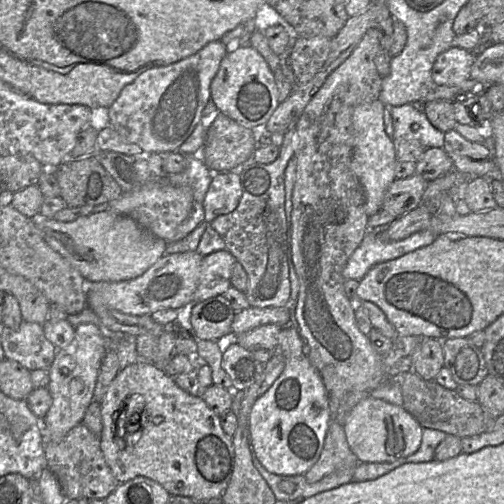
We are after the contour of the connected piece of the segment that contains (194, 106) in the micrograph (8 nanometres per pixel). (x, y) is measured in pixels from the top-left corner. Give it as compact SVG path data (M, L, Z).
M215 40L177 62L155 66L143 71L121 90L117 99L108 107L110 126L128 142L138 144L144 154L177 151L201 120L202 111L211 98L211 81L226 54L226 45L221 40Z

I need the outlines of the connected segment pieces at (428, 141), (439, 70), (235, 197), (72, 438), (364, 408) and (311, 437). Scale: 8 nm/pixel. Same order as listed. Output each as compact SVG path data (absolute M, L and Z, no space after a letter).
M412 104L389 108L393 119L395 150L403 140L416 140L422 147L443 148L444 132L435 128L425 112L418 111Z
M452 46L440 53L432 68L432 78L437 86L455 86L471 78L476 55L463 48Z
M236 171L213 173L209 189L203 201L205 221L231 213L242 196L240 176Z
M84 423L72 428L59 442L45 444L45 457L67 500L105 500L120 484L104 459L99 438Z
M371 396L359 402L344 423L348 445L360 463L390 463L414 454L422 442L422 427L403 407Z
M293 324L282 328L279 349L284 358L284 370L272 386L257 398L249 413L249 439L252 450L261 465L280 476L303 475L318 461L332 416L329 396L317 369L304 353L304 341Z

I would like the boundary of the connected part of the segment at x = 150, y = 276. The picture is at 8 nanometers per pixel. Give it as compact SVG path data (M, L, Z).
M197 251L163 255L142 275L126 281L87 282L87 307L92 310L115 309L132 315L151 315L161 308L179 309L193 301L203 260Z

